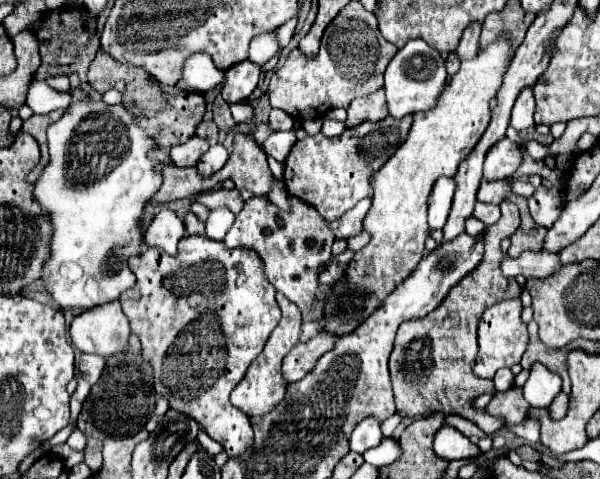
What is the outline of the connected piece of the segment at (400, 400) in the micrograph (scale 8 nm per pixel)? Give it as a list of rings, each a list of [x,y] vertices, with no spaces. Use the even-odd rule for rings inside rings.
[[[502,201],[500,209],[500,221],[484,229],[484,257],[478,267],[470,271],[458,285],[454,285],[446,299],[432,313],[428,313],[428,317],[404,321],[398,329],[394,351],[390,355],[390,377],[394,387],[396,413],[402,417],[444,411],[470,419],[486,435],[492,435],[502,427],[498,417],[492,417],[486,409],[476,409],[472,405],[472,401],[480,395],[495,394],[492,379],[482,379],[472,373],[478,355],[478,321],[482,313],[494,303],[522,295],[522,287],[516,283],[516,279],[506,277],[500,271],[500,263],[504,259],[500,241],[504,237],[510,237],[518,229],[518,207],[510,201]]]

